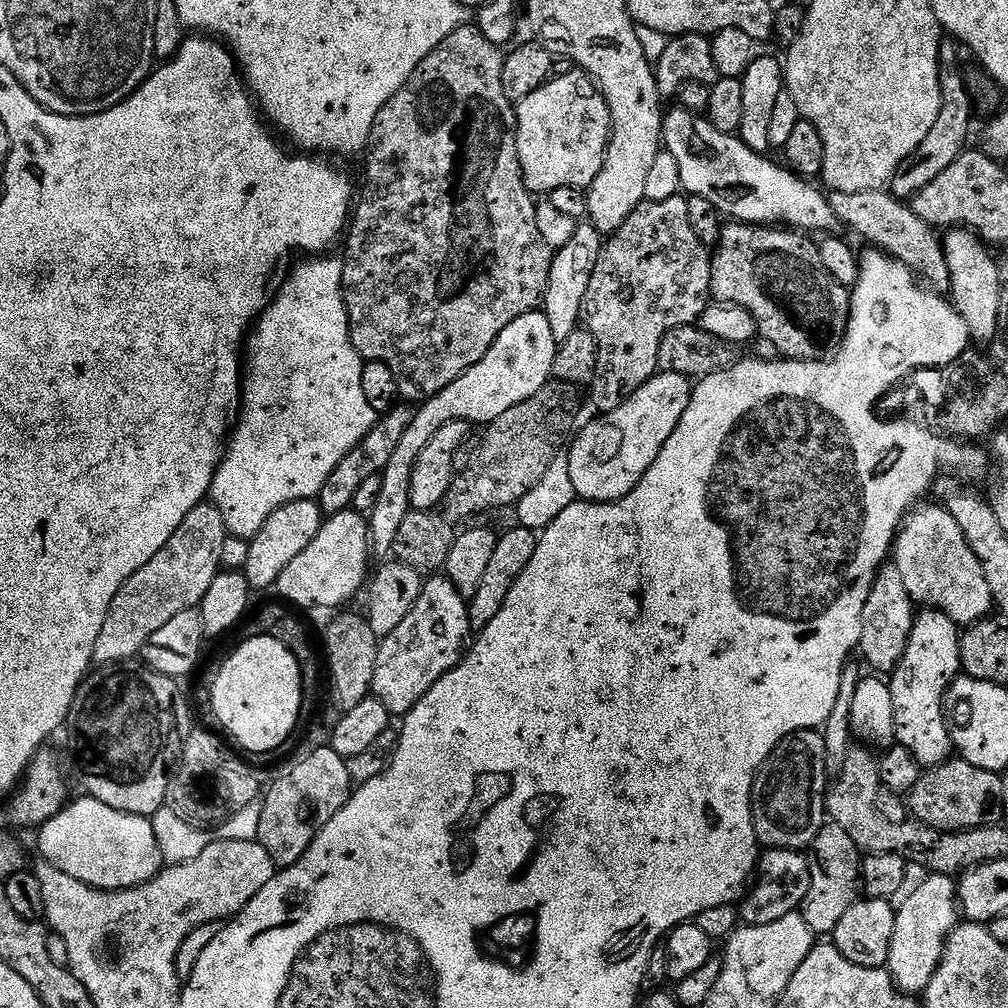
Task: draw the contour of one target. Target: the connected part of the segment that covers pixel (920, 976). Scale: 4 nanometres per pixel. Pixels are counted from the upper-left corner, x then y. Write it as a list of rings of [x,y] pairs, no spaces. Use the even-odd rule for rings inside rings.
[[[925,875],[925,880],[913,887],[910,899],[898,911],[896,911],[894,936],[891,939],[890,954],[886,965],[892,975],[892,980],[905,995],[923,994],[930,986],[930,978],[940,965],[940,959],[944,953],[944,947],[948,936],[958,927],[958,884],[953,877]]]

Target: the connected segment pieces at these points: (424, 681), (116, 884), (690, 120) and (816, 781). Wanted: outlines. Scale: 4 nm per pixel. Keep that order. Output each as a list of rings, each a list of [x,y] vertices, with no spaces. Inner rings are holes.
[[[429,575],[418,594],[418,602],[414,602],[414,610],[410,610],[405,620],[380,640],[371,695],[382,702],[394,718],[407,716],[447,672],[460,664],[466,655],[466,645],[473,636],[468,600],[458,594],[458,586],[454,586],[447,575]]]
[[[91,798],[83,799],[73,799],[68,807],[47,820],[39,829],[40,852],[44,855],[41,857],[58,870],[70,874],[70,878],[78,878],[78,882],[104,888],[107,892],[116,892],[119,888],[133,888],[158,875],[162,867],[162,857],[158,838],[154,838],[151,819],[119,812]]]
[[[676,106],[665,115],[662,144],[678,162],[683,191],[688,196],[701,196],[714,202],[714,206],[733,221],[761,226],[781,224],[808,234],[837,227],[828,196],[812,185],[815,183],[767,160],[767,155],[750,150],[739,135],[718,130],[703,115]]]
[[[816,730],[790,734],[773,750],[770,758],[766,758],[752,787],[752,821],[757,841],[765,849],[807,849],[826,823],[824,815],[829,787],[828,755],[823,735]]]

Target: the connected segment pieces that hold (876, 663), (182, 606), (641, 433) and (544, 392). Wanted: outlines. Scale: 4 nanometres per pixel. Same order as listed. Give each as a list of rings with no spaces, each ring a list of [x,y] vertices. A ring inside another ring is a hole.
[[[894,562],[884,563],[876,574],[870,598],[866,598],[866,610],[862,610],[862,638],[858,649],[859,655],[864,655],[865,662],[872,667],[869,669],[873,673],[890,674],[898,662],[902,662],[917,615],[898,566]]]
[[[211,502],[194,506],[182,518],[182,526],[174,530],[170,542],[138,574],[130,577],[118,590],[114,602],[110,602],[110,614],[106,614],[102,634],[94,642],[93,661],[100,666],[131,661],[143,653],[150,634],[166,626],[174,614],[182,614],[187,608],[199,609],[206,590],[210,590],[210,582],[222,570],[222,550],[229,534],[220,508]]]
[[[659,371],[650,378],[650,382],[646,382],[646,386],[642,386],[642,390],[638,390],[629,400],[622,402],[618,410],[597,415],[597,420],[590,421],[582,430],[580,428],[566,452],[570,462],[570,478],[574,481],[577,497],[584,502],[608,504],[611,500],[620,500],[626,494],[630,494],[630,490],[634,490],[634,486],[642,482],[646,470],[654,466],[654,458],[662,454],[678,422],[682,422],[682,414],[686,414],[686,408],[690,406],[693,387],[693,381],[687,376]]]
[[[552,380],[538,394],[492,420],[470,466],[453,477],[442,505],[445,519],[458,524],[488,510],[513,507],[525,497],[569,441],[580,408],[579,392],[573,384]]]

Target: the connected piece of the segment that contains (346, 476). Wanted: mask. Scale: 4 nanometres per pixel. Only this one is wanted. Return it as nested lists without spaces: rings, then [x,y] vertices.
[[[397,406],[391,412],[385,412],[376,421],[376,425],[368,431],[366,438],[338,462],[334,474],[326,478],[326,486],[322,486],[318,497],[320,509],[324,511],[325,517],[333,516],[339,512],[347,512],[352,508],[354,494],[358,494],[358,486],[362,486],[370,478],[383,474],[386,470],[386,462],[394,454],[398,442],[402,442],[402,434],[406,434],[407,428],[412,421],[413,409],[408,406]]]

